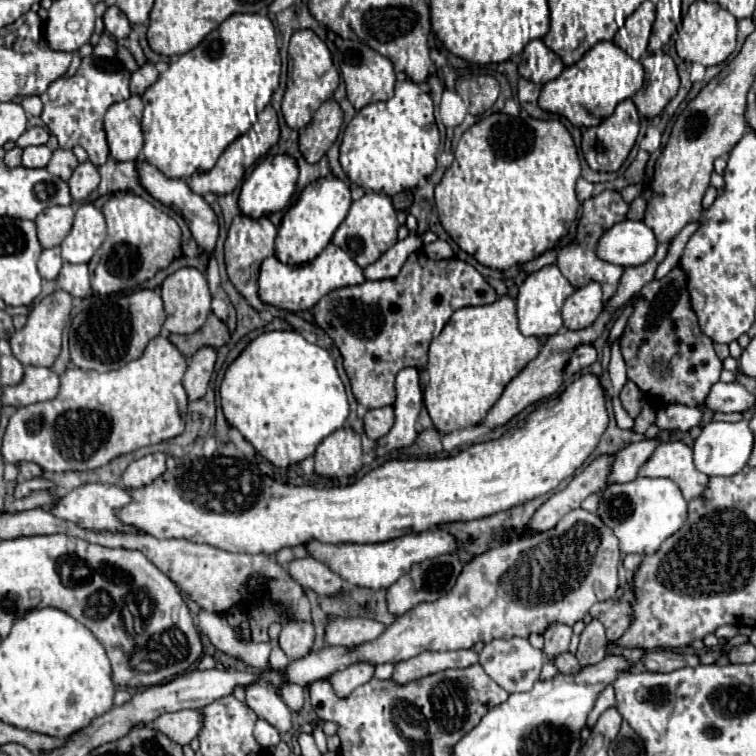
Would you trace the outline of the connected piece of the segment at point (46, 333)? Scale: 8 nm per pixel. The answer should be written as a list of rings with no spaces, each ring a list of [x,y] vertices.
[[[56,289],[52,295],[44,297],[40,303],[36,303],[28,313],[26,325],[10,337],[10,347],[12,347],[14,357],[22,365],[50,367],[54,363],[54,359],[60,355],[62,329],[64,329],[66,321],[70,319],[70,309],[72,309],[72,297],[62,289]]]

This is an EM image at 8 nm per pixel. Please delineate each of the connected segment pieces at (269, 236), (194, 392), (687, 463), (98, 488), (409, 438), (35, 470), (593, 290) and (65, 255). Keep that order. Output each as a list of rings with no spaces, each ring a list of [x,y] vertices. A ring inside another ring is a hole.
[[[238,215],[232,221],[228,229],[228,239],[224,243],[228,277],[232,285],[238,289],[238,293],[258,311],[266,307],[266,303],[260,305],[260,299],[258,299],[258,269],[260,269],[262,259],[274,255],[274,239],[276,239],[276,227],[270,223],[270,219],[266,217],[250,219],[246,215]]]
[[[202,347],[190,361],[186,375],[182,377],[182,385],[186,387],[186,395],[190,401],[198,401],[206,395],[212,371],[216,363],[216,349]]]
[[[682,441],[662,443],[652,453],[652,457],[642,465],[638,475],[672,479],[688,501],[702,495],[702,491],[706,489],[706,483],[710,481],[706,475],[702,475],[702,471],[694,467],[692,449]]]
[[[86,483],[82,487],[76,487],[74,491],[70,493],[64,493],[60,503],[50,507],[50,511],[54,515],[58,515],[60,519],[66,519],[66,521],[72,521],[72,523],[78,523],[80,527],[86,527],[86,529],[110,529],[110,531],[140,531],[132,525],[124,525],[116,511],[120,507],[124,507],[126,503],[130,503],[130,495],[126,493],[124,487],[120,485],[102,485],[102,483]]]
[[[404,367],[396,379],[396,399],[394,409],[394,427],[382,439],[362,439],[364,453],[372,457],[384,457],[386,453],[402,447],[410,447],[416,439],[416,421],[422,407],[422,395],[418,387],[418,371],[414,367]]]
[[[20,463],[18,469],[20,469],[20,477],[22,479],[32,479],[32,477],[40,477],[42,475],[42,469],[36,463]]]
[[[588,283],[586,287],[580,287],[566,299],[562,305],[562,317],[566,329],[584,329],[596,321],[604,307],[602,301],[602,289],[598,283]]]
[[[82,203],[76,209],[74,225],[62,241],[62,259],[66,263],[88,263],[106,237],[106,223],[100,209],[92,203]]]

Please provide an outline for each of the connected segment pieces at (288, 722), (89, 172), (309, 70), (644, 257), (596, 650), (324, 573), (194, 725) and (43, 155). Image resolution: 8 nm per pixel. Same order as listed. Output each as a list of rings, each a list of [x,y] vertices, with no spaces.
[[[248,683],[242,687],[246,693],[248,707],[254,709],[254,713],[274,725],[280,733],[286,733],[292,727],[292,717],[288,705],[276,695],[276,691],[264,683]]]
[[[90,161],[78,165],[78,167],[74,169],[70,181],[68,181],[68,185],[70,185],[70,193],[72,193],[72,197],[74,197],[76,201],[86,199],[86,197],[98,187],[98,183],[100,183],[98,169],[96,169]]]
[[[310,29],[296,31],[288,47],[288,83],[282,99],[282,115],[286,125],[290,129],[302,129],[312,119],[316,109],[334,95],[338,83],[340,77],[338,71],[334,69],[332,55],[324,45],[324,41],[320,41],[318,35]]]
[[[620,221],[602,239],[598,239],[596,255],[620,267],[646,263],[656,251],[656,237],[644,221]]]
[[[592,619],[580,635],[576,659],[580,665],[600,663],[606,657],[606,631],[598,619]]]
[[[308,557],[292,561],[288,567],[288,573],[296,583],[300,583],[304,589],[312,589],[318,595],[336,597],[342,591],[342,577],[336,575],[326,563]]]
[[[196,709],[176,711],[160,715],[152,721],[152,727],[156,731],[162,731],[168,739],[172,739],[178,745],[188,745],[200,731],[200,713]]]
[[[36,145],[36,147],[26,147],[22,153],[22,165],[24,167],[46,167],[50,161],[52,151],[46,145]]]

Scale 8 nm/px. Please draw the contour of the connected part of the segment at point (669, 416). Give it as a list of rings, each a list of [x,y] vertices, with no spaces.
[[[666,405],[656,413],[656,427],[660,431],[666,429],[678,429],[678,431],[688,431],[694,425],[700,425],[702,413],[706,405],[694,407],[684,407],[684,405]]]

